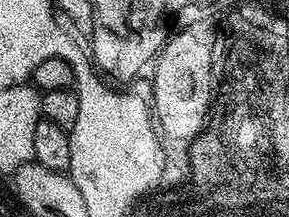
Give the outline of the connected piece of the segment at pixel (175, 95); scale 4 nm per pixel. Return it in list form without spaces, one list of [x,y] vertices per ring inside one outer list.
[[[198,22],[182,34],[182,38],[170,38],[165,41],[165,46],[157,56],[152,71],[154,78],[152,80],[152,92],[150,96],[153,101],[153,113],[155,119],[162,119],[166,132],[162,132],[156,127],[152,136],[155,136],[156,148],[160,155],[160,174],[156,182],[150,186],[152,192],[162,192],[179,187],[191,173],[190,157],[191,148],[195,143],[199,133],[204,128],[210,113],[210,107],[207,106],[208,100],[208,70],[210,70],[210,51],[205,45],[210,42],[210,38],[215,36],[216,32],[207,28],[206,22]]]

